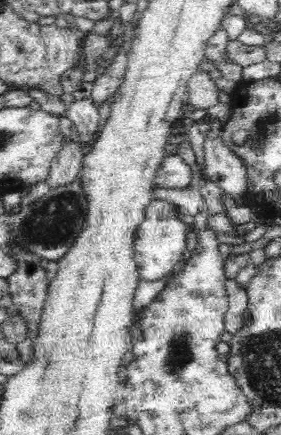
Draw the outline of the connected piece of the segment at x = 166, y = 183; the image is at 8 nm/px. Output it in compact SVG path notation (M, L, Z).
M177 155L164 157L155 178L155 187L160 190L184 190L192 180L192 168Z

